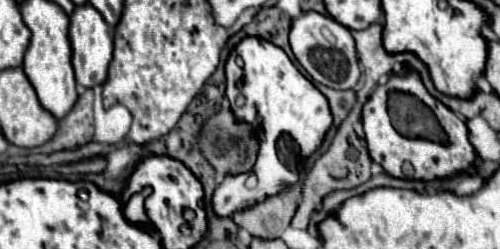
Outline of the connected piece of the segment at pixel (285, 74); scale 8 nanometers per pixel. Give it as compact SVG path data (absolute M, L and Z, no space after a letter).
M246 36L230 52L224 70L230 106L234 106L234 114L242 114L246 122L254 122L254 126L258 126L258 138L262 138L262 146L258 152L258 162L250 174L224 178L216 188L212 206L222 218L232 216L234 210L250 206L250 202L262 202L262 198L266 198L266 194L274 194L282 182L298 182L300 168L294 164L294 158L308 158L322 144L324 134L332 124L326 98L276 44L260 36Z

